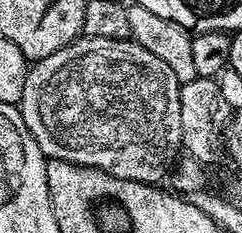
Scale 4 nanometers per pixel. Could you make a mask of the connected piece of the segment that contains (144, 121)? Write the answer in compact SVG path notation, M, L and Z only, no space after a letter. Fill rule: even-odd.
M83 36L74 40L69 46L57 50L57 54L49 54L49 58L34 61L30 65L23 97L19 99L17 107L20 114L25 118L25 126L29 130L29 134L33 134L37 146L43 151L47 160L64 160L70 164L79 164L83 168L99 168L103 172L122 180L136 180L137 182L158 185L168 179L169 173L176 167L177 161L180 159L181 149L183 148L180 87L181 80L176 72L164 60L157 58L157 54L145 50L145 46L141 46L136 40Z

